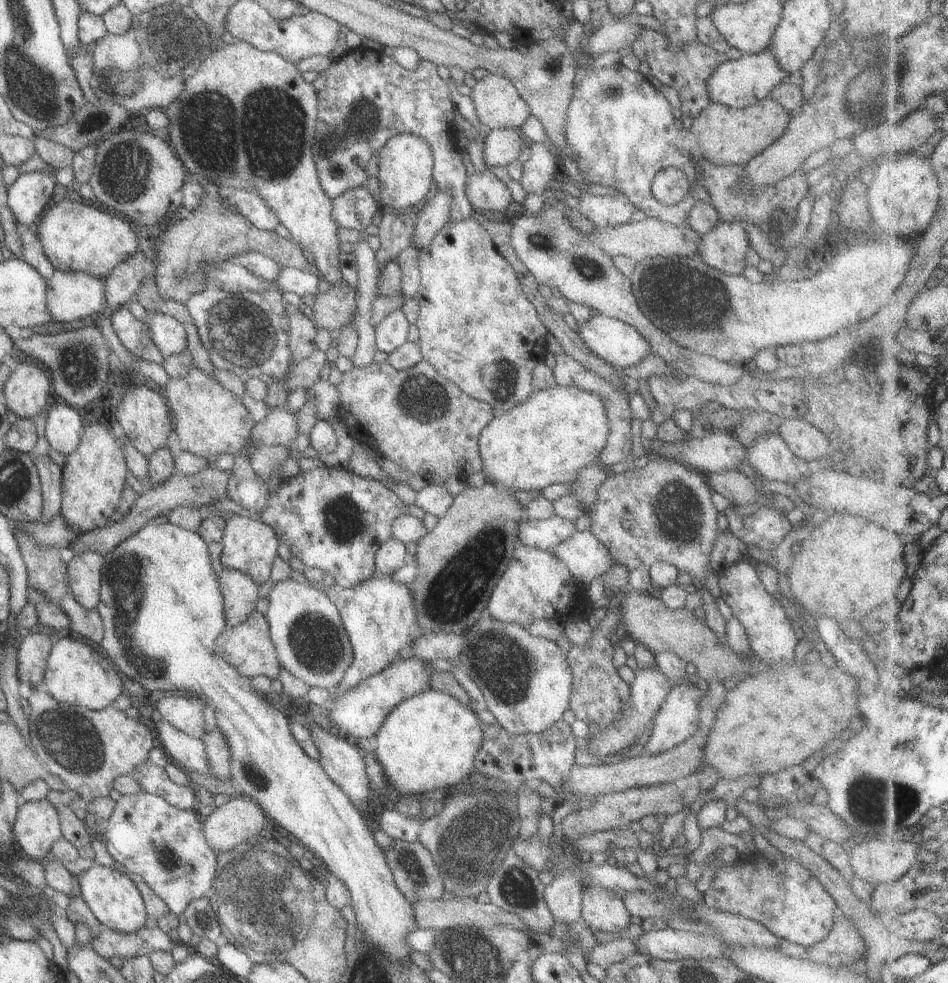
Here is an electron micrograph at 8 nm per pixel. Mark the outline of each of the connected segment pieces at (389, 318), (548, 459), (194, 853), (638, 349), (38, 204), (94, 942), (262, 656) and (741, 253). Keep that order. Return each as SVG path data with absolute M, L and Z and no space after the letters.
M395 309L386 314L377 326L374 326L374 343L376 350L389 354L394 348L406 341L407 322L401 309Z
M555 385L532 391L523 402L496 413L478 434L478 455L487 482L513 492L541 492L554 483L571 485L580 469L598 458L607 435L604 402L598 395Z
M141 790L132 795L121 795L115 802L101 836L106 851L124 871L139 875L151 892L163 900L171 913L176 917L181 916L187 903L207 894L215 876L216 854L205 842L201 832L201 817L196 810L175 808L161 797Z
M602 314L591 315L576 332L589 351L621 370L643 361L650 352L654 357L650 344L631 325Z
M49 167L20 174L6 189L7 206L16 224L29 226L33 219L45 210L55 190L54 170Z
M145 925L130 933L104 927L97 938L91 938L88 943L93 951L107 960L113 956L126 959L155 951L169 953L175 946L161 929Z
M253 609L247 618L235 626L223 629L214 640L214 653L230 664L241 676L252 678L263 674L267 678L278 676L278 663L273 643L271 642L266 618Z
M741 221L719 222L711 230L699 235L696 258L701 259L707 266L722 273L741 274L745 266L745 254L749 250L747 233Z

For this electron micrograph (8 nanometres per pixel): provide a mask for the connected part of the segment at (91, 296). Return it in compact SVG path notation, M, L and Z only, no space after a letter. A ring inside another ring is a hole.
M54 271L46 280L46 311L55 322L71 322L74 319L89 320L100 312L106 312L104 306L104 280L87 273L75 271Z

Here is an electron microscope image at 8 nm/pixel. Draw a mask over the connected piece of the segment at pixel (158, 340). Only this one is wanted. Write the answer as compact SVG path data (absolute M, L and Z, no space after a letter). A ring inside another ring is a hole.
M152 311L145 319L148 336L163 358L186 350L186 332L181 324L169 315Z

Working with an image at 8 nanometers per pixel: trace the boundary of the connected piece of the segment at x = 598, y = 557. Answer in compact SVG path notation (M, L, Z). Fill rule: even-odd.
M589 530L574 532L563 542L545 550L558 558L574 580L583 586L615 565L609 551Z

